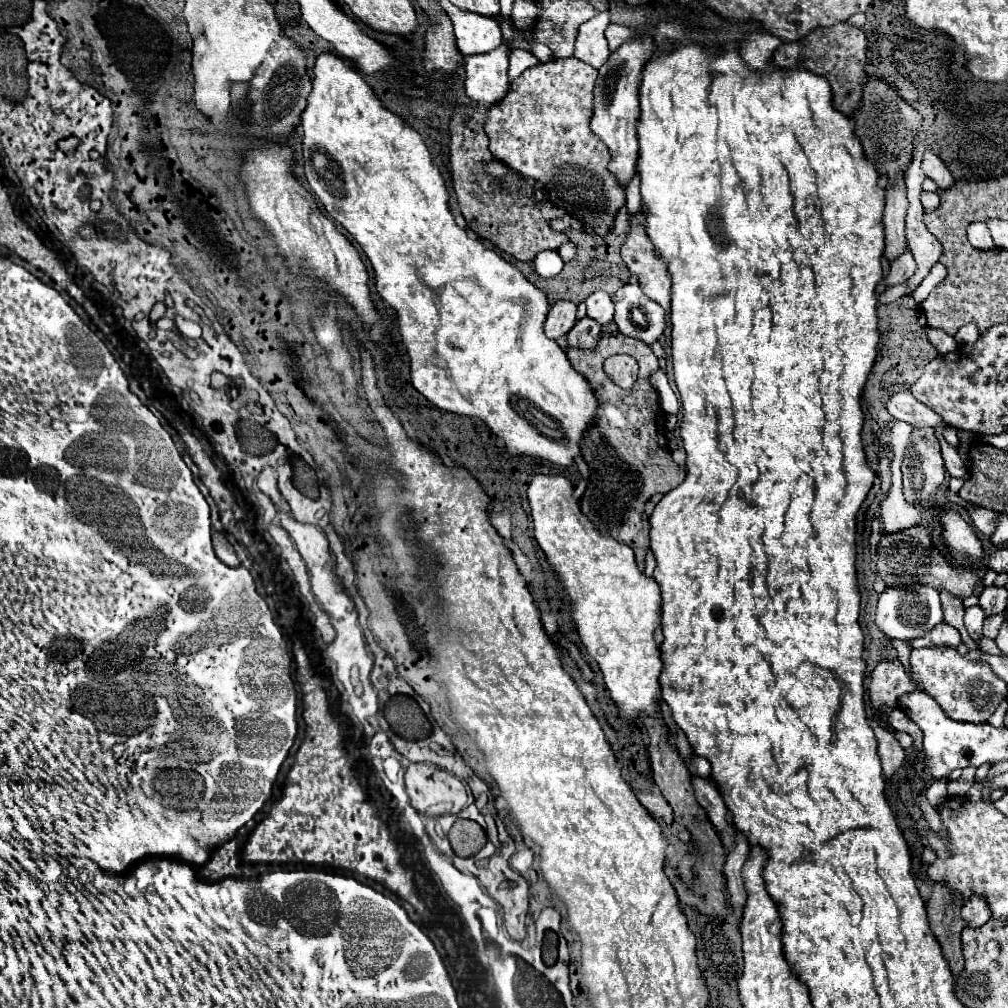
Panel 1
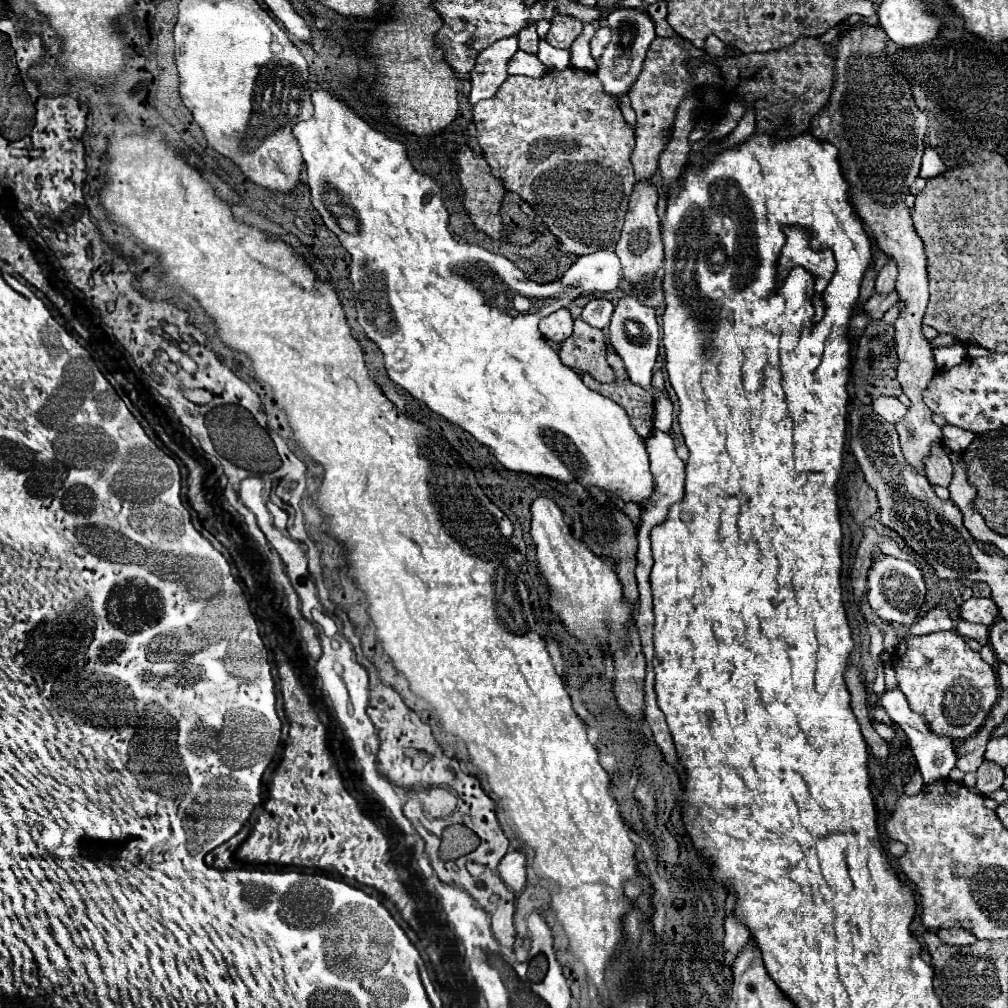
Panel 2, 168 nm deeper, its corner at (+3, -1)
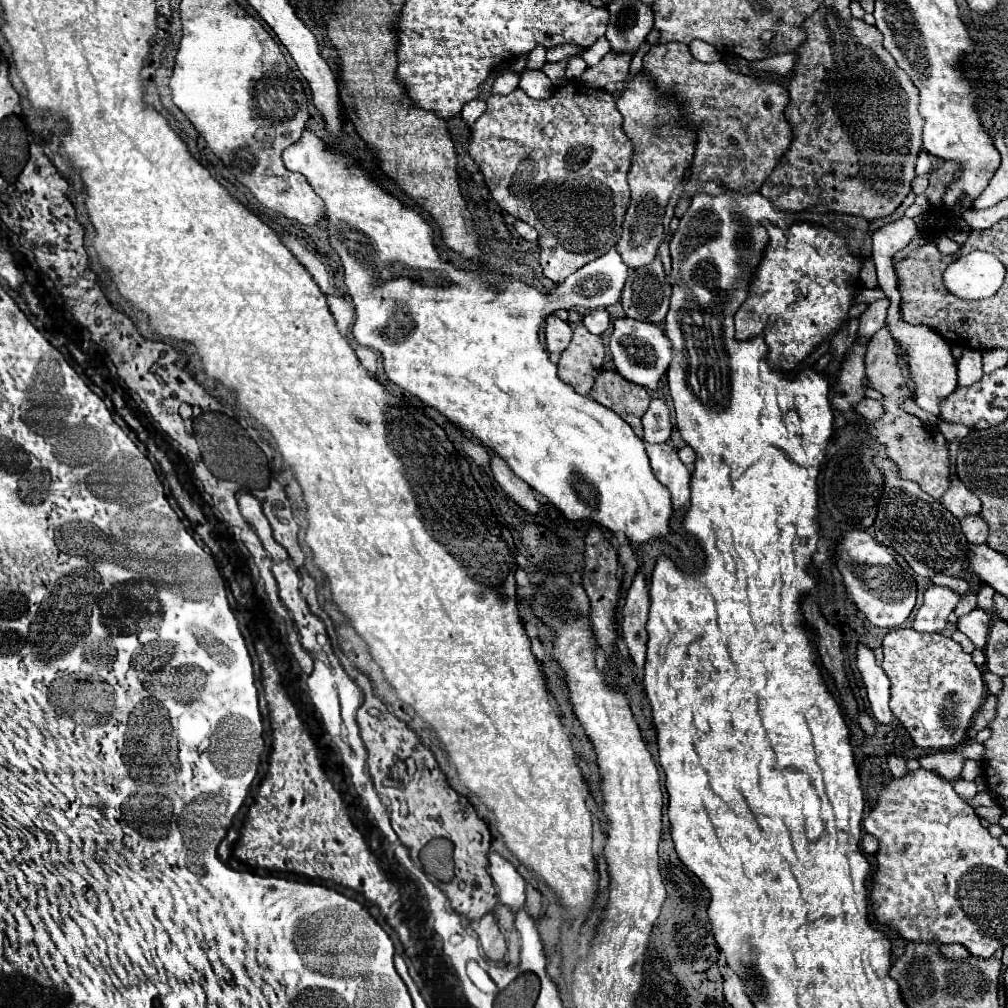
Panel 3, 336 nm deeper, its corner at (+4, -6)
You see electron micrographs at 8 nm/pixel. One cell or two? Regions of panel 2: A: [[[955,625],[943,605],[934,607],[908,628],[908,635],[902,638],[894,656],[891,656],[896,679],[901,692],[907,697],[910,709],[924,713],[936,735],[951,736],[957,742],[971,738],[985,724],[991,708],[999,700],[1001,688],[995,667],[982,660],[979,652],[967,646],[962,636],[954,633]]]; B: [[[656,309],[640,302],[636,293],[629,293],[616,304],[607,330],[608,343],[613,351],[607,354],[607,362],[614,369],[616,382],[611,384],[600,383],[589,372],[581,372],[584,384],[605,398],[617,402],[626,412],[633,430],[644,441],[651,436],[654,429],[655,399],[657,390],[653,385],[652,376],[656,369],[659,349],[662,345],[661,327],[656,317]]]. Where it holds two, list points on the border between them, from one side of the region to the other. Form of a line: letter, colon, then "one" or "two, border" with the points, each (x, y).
A: two, border (952, 631), (935, 631), (916, 636), (907, 635)
B: two, border (613, 351), (623, 361), (627, 375), (655, 398)

